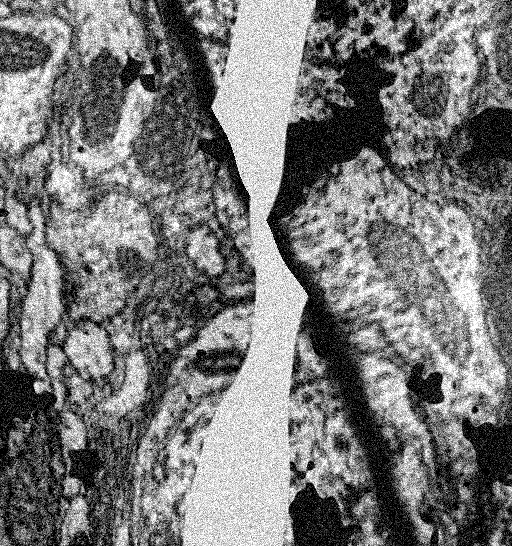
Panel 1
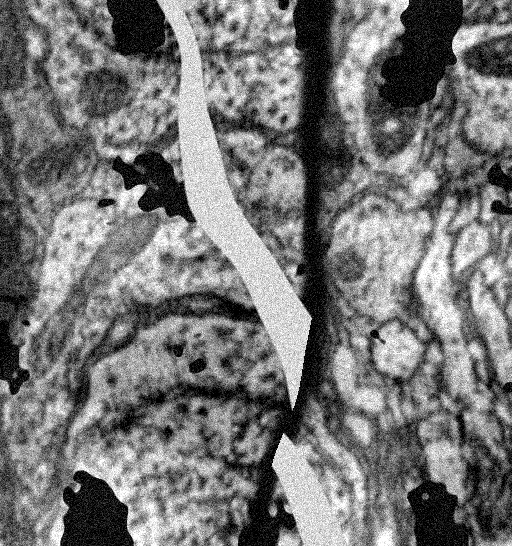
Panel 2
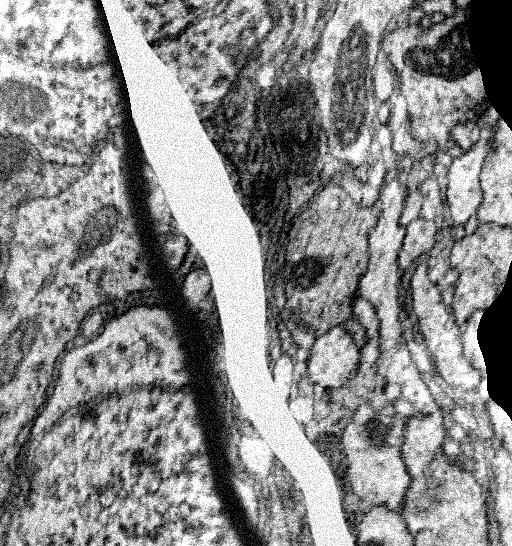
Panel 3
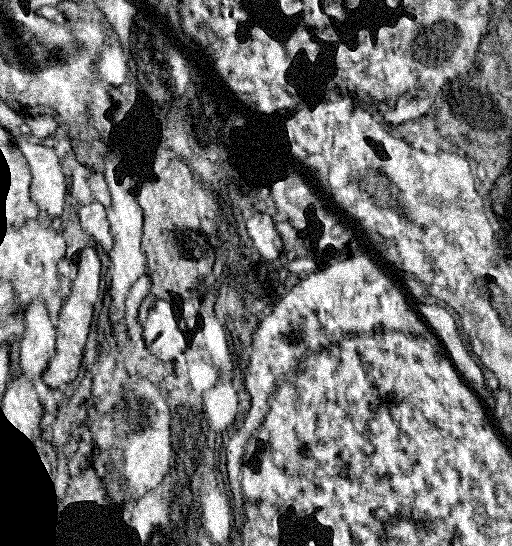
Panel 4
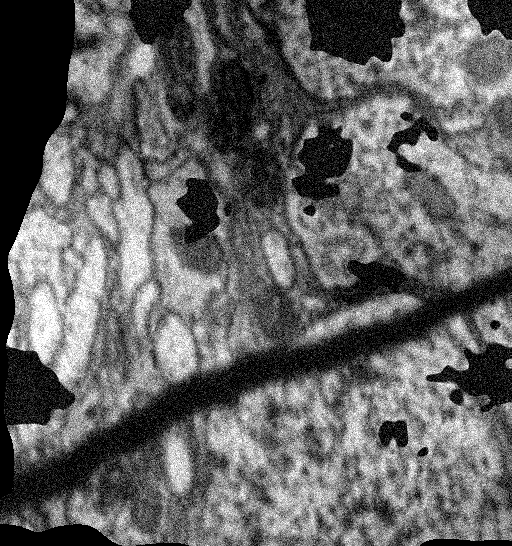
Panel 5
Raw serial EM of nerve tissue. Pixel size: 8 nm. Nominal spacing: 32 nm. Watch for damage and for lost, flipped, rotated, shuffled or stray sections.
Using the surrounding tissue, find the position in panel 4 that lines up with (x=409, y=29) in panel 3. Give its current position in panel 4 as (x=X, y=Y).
(x=78, y=20)

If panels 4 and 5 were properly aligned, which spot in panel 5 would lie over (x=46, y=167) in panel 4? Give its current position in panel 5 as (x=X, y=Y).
(x=58, y=155)

